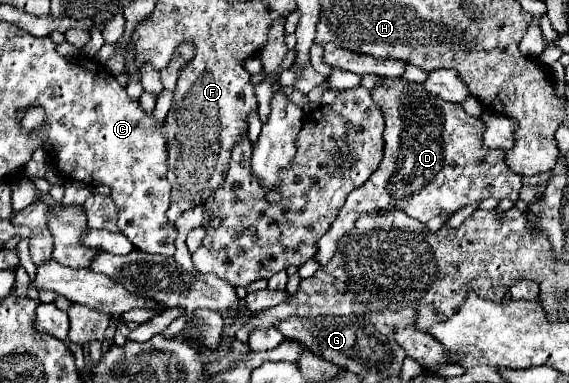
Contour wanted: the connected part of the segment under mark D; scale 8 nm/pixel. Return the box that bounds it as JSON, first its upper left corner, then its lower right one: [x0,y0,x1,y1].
[314,77,522,267]

